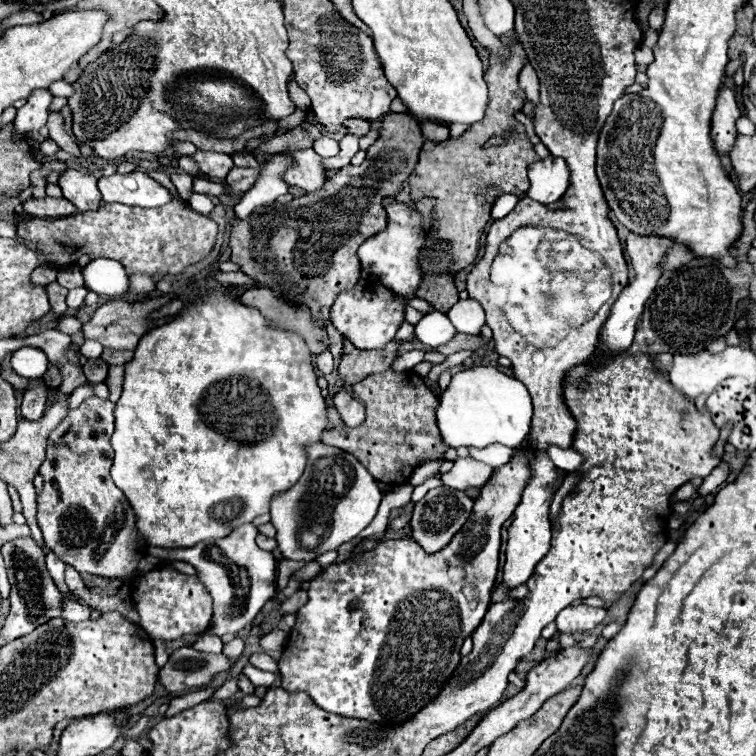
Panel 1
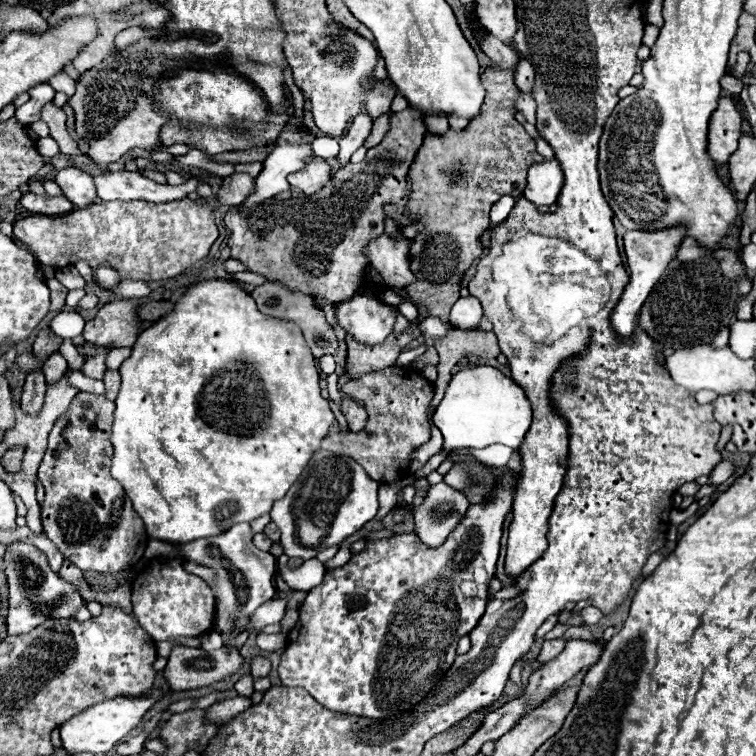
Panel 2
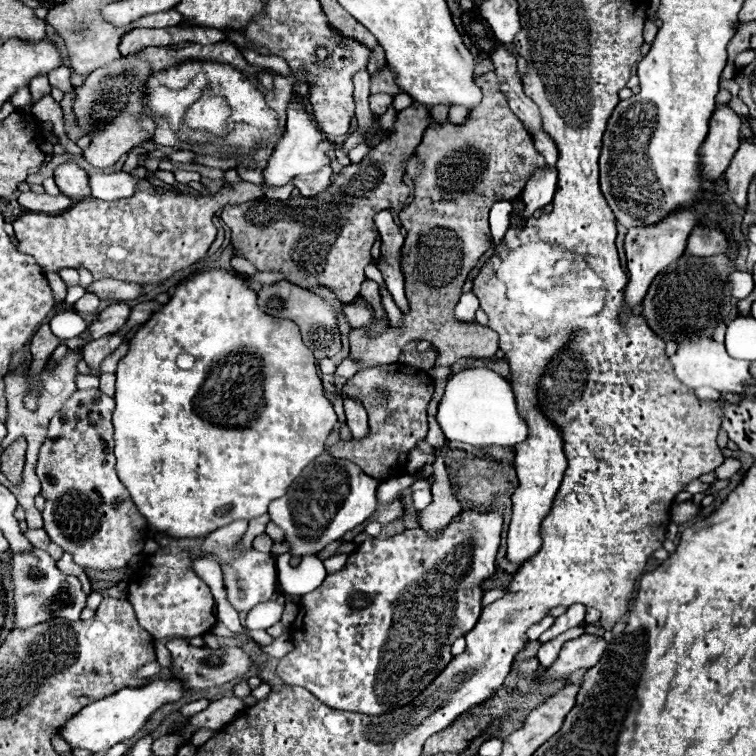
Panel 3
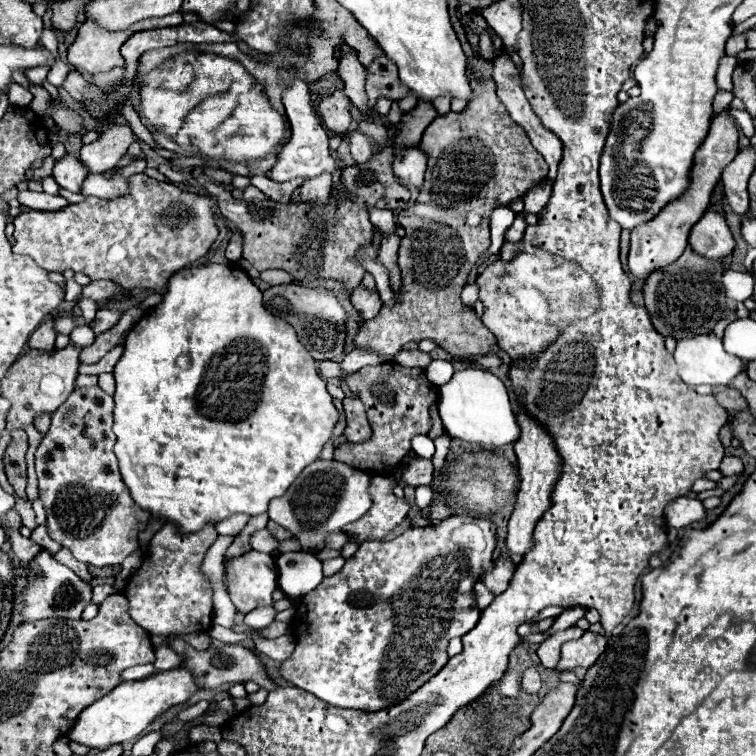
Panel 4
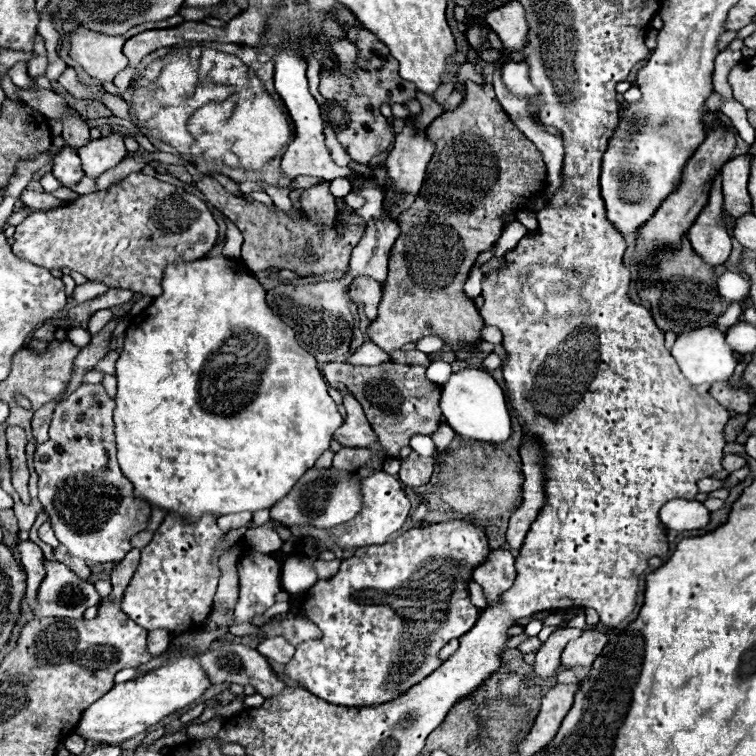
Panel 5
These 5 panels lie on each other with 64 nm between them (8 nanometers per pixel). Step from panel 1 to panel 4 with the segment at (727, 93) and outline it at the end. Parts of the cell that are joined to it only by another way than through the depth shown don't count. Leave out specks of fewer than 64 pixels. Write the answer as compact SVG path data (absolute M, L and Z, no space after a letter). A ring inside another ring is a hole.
M724 110L720 114L716 114L712 118L710 124L710 132L706 136L706 140L702 142L702 146L698 148L696 156L694 156L694 166L692 166L692 186L690 190L678 198L678 202L670 202L670 206L666 206L666 210L662 210L662 214L658 214L658 218L654 218L654 222L646 222L642 226L636 226L630 232L630 252L628 252L628 268L634 274L634 282L632 282L632 292L642 292L642 286L646 282L646 278L662 268L668 266L672 262L676 262L682 256L682 250L688 244L688 234L692 230L692 226L704 216L704 212L710 206L710 194L716 186L716 182L720 180L720 174L724 170L724 166L728 162L734 160L734 156L738 154L738 124L736 120Z

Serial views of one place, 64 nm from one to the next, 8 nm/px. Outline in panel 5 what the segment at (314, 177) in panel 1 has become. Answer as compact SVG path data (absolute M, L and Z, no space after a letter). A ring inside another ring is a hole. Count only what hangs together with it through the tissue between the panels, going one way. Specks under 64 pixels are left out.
M322 180L302 192L302 210L314 218L314 222L330 222L336 212L336 200L330 194L330 182Z

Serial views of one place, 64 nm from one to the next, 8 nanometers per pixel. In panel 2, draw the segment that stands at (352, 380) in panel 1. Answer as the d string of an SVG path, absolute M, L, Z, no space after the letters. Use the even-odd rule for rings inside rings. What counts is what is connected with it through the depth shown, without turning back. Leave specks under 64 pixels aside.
M516 66L508 70L488 68L484 70L482 84L486 86L486 102L482 114L474 118L462 132L448 130L442 138L426 134L424 144L420 146L414 166L410 168L410 198L404 208L404 214L412 222L424 222L426 228L412 238L412 270L416 276L414 286L408 286L406 292L422 316L410 324L406 334L392 334L386 342L378 346L358 344L352 336L346 336L348 356L344 372L348 378L360 378L370 372L378 372L396 362L402 348L420 336L418 322L426 316L438 316L448 322L450 306L460 298L460 278L470 268L470 264L480 258L484 246L480 236L490 228L490 208L502 196L520 198L526 188L526 172L532 164L544 162L536 152L536 142L526 134L522 124L516 122L516 98L520 90L514 84ZM494 188L494 190L478 190ZM416 214L418 218L412 218ZM426 310L426 312L424 312Z

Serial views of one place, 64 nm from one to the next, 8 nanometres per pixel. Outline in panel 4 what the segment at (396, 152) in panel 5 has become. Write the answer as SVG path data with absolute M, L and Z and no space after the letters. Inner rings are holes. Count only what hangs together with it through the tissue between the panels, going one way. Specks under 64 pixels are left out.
M414 146L414 150L402 150L402 154L398 154L398 162L394 162L394 174L398 174L404 186L420 186L424 170L426 154L422 154L418 146Z

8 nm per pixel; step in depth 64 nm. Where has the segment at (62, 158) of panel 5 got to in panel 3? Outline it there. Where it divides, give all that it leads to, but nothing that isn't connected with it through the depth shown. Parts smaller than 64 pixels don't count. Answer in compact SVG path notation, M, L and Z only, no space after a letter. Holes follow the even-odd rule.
M70 162L70 164L62 164L54 170L54 180L58 184L58 188L62 190L64 196L72 198L72 200L84 200L90 198L90 182L88 182L88 174L86 170L82 170L78 164Z

